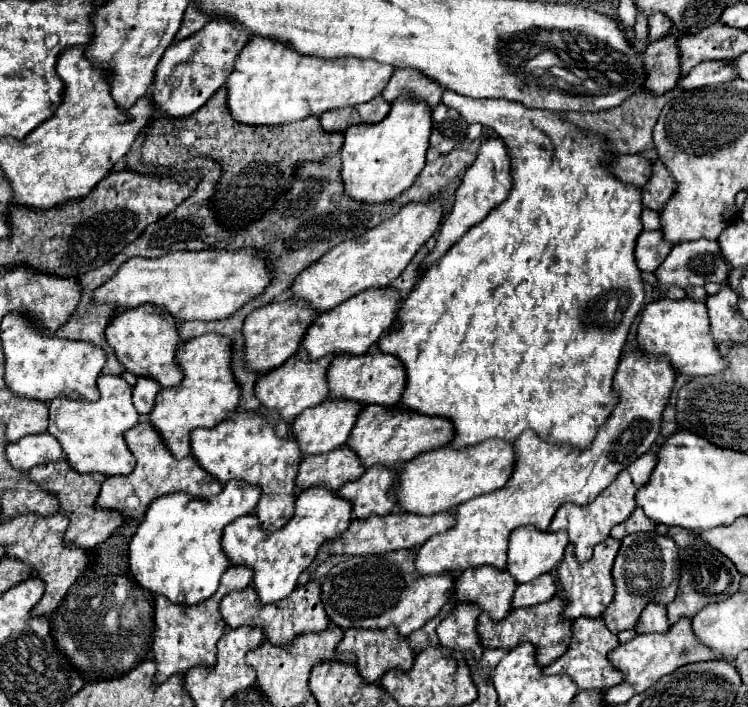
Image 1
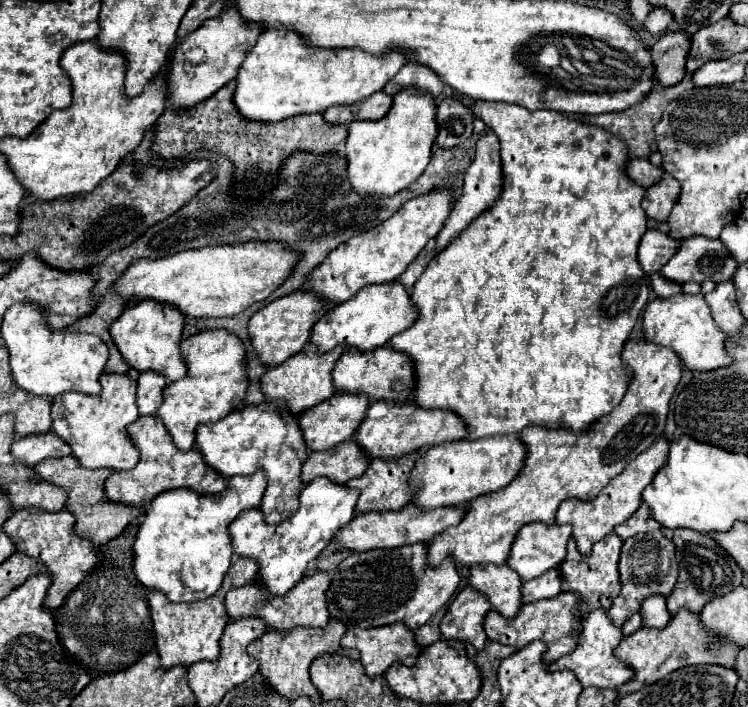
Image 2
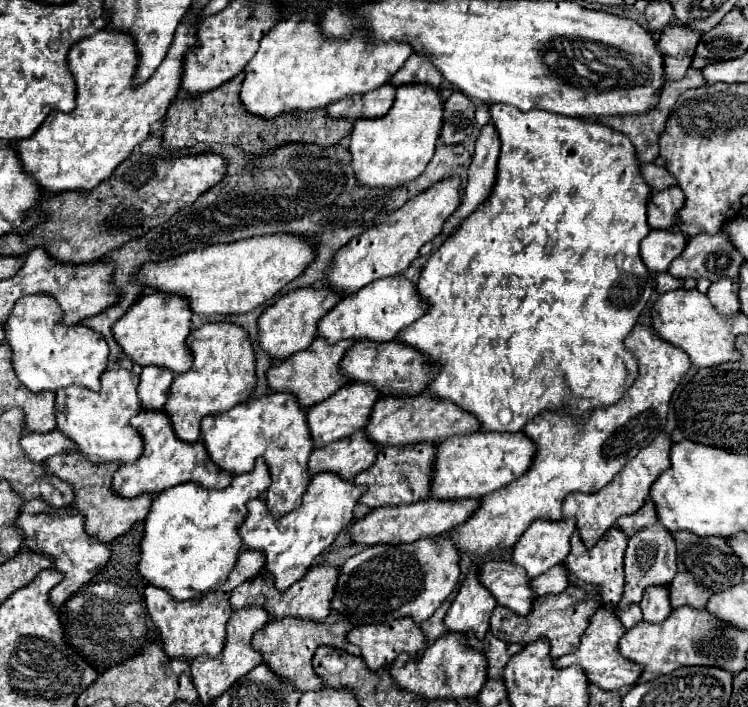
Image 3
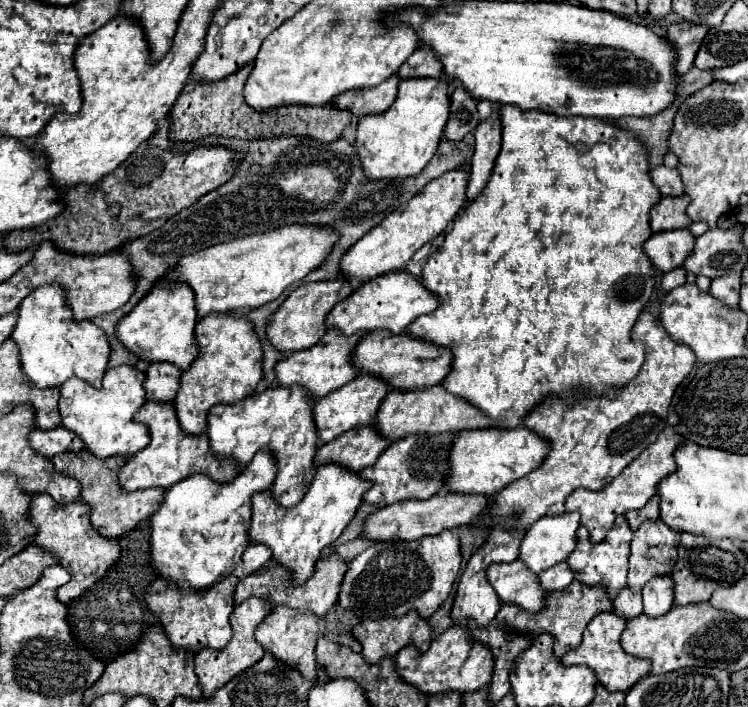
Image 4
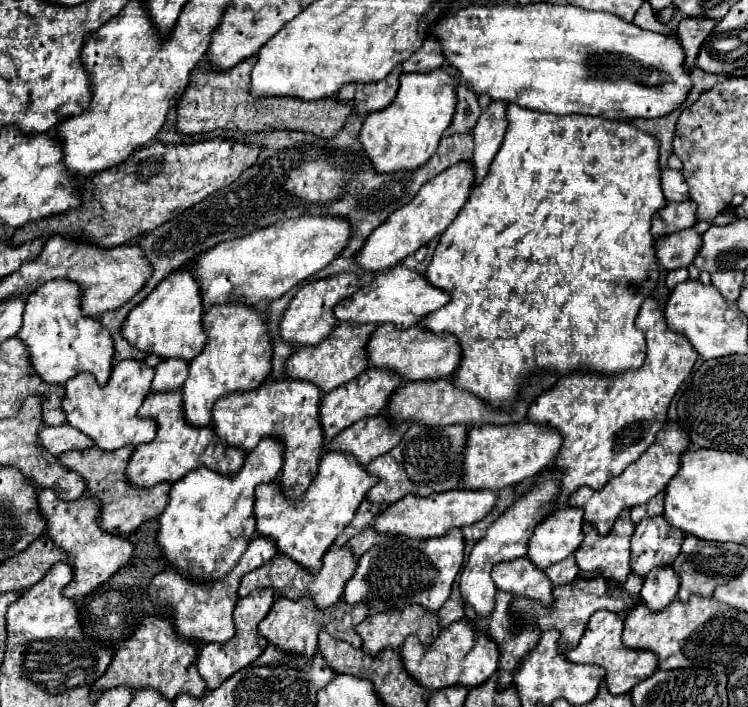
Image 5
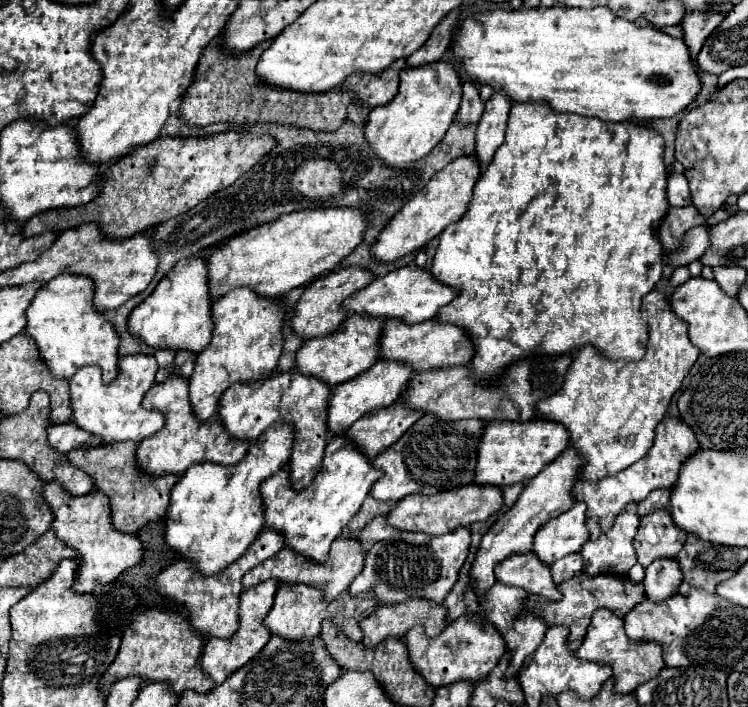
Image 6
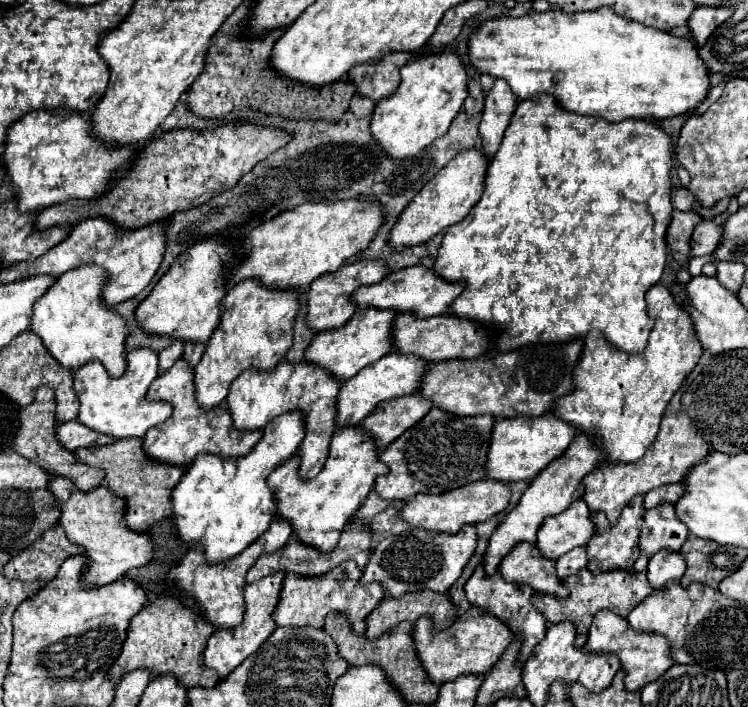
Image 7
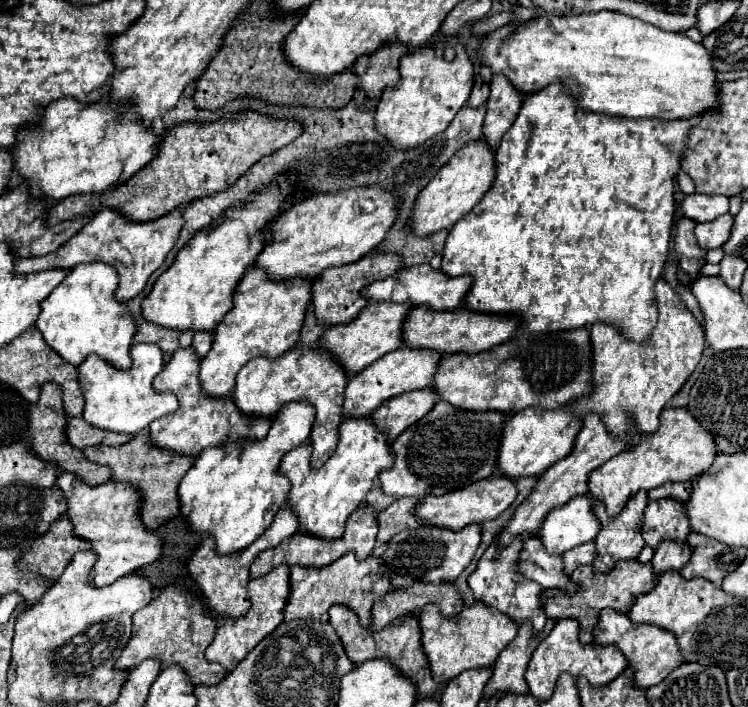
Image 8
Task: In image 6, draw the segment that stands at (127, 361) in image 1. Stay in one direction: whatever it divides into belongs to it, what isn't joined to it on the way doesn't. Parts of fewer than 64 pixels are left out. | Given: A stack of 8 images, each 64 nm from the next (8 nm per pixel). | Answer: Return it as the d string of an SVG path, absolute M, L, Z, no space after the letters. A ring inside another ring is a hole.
M192 258L176 264L164 280L154 288L154 292L138 304L128 318L128 332L142 340L150 348L166 348L166 350L188 350L202 352L212 336L210 322L210 300L208 300L208 276L206 264L202 258Z

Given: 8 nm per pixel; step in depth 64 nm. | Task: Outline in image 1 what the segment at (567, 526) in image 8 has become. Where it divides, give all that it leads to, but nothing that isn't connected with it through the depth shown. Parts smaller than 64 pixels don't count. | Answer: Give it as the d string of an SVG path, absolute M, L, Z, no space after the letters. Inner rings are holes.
M532 526L516 528L510 534L506 572L520 584L550 572L564 556L566 532L540 532Z

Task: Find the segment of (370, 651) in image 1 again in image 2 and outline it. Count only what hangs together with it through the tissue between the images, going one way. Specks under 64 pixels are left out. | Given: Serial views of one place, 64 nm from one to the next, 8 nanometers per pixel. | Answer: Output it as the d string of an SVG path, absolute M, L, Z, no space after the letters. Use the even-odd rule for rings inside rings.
M392 624L392 626L384 626L384 628L370 628L370 630L348 628L348 632L342 638L342 648L356 648L360 652L360 664L364 666L364 670L370 678L382 676L394 662L412 666L412 664L416 664L416 658L420 654L418 644L414 642L414 634L404 632L404 628L400 628L400 624Z

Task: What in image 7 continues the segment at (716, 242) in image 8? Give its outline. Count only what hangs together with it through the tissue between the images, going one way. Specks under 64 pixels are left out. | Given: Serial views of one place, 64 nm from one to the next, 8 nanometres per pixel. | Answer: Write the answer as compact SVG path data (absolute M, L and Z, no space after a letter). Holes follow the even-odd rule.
M712 220L700 222L694 232L692 232L692 242L690 242L690 256L706 256L716 248L716 240L720 240L720 226L714 224Z

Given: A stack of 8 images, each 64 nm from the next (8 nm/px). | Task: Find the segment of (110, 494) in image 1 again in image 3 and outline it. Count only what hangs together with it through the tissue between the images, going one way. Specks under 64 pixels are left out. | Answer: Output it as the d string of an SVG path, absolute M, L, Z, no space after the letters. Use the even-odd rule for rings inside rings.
M142 410L138 416L130 420L130 426L140 434L144 442L144 452L138 460L138 464L120 466L112 478L112 490L114 494L122 498L136 498L140 494L158 494L166 488L194 482L202 488L210 490L222 490L230 484L232 476L228 472L220 472L218 468L212 468L208 464L208 456L204 456L204 448L198 444L180 444L176 436L172 436L172 428L168 428L168 420L164 420L164 412L148 412Z

